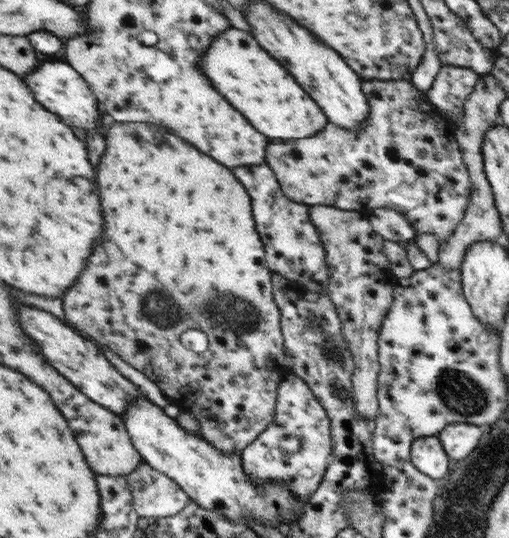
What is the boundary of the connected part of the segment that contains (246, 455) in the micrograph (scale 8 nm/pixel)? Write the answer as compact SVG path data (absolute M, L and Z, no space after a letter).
M287 373L281 386L278 386L277 402L275 405L274 419L252 443L249 444L241 453L242 467L246 475L250 476L254 482L273 482L279 480L283 482L287 489L297 497L299 506L295 506L295 515L301 516L303 506L310 495L318 488L318 484L323 480L328 460L333 452L333 443L331 443L331 422L325 409L319 404L318 398L311 392L311 389L297 375Z

